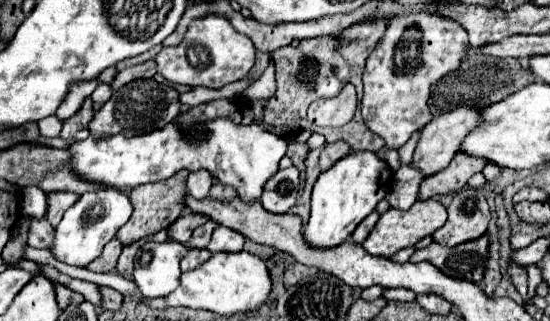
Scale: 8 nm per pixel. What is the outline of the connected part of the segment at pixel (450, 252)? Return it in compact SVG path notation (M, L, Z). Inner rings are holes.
M488 234L476 238L474 242L462 242L458 246L442 246L438 242L432 242L430 246L416 250L410 262L428 260L452 278L482 282L488 264L488 244L490 244Z

